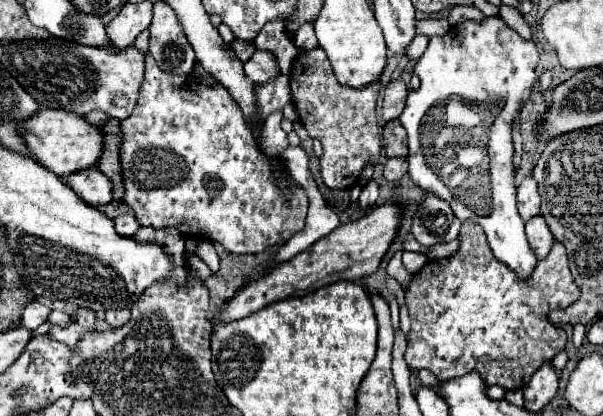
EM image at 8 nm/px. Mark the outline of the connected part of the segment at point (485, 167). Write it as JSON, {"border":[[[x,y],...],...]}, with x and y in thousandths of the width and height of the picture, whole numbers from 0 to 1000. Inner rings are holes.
{"border":[[[821,38],[821,43],[804,43],[801,53],[765,53],[765,58],[751,63],[751,67],[745,72],[745,82],[738,82],[738,87],[721,87],[721,91],[711,96],[708,120],[701,125],[701,135],[695,139],[695,149],[692,149],[692,159],[688,159],[688,178],[698,188],[698,207],[695,207],[695,216],[678,221],[672,264],[668,264],[668,274],[662,279],[662,293],[668,298],[668,308],[675,313],[675,327],[678,327],[678,380],[675,380],[675,389],[678,389],[678,423],[682,423],[682,433],[685,433],[688,442],[695,442],[701,457],[721,462],[728,476],[735,476],[738,486],[745,486],[751,514],[755,514],[761,529],[784,529],[784,534],[791,534],[791,538],[804,553],[808,582],[811,582],[821,620],[824,620],[828,630],[834,630],[837,639],[844,639],[844,644],[857,659],[857,668],[861,668],[864,678],[871,678],[871,673],[884,659],[884,649],[887,649],[887,639],[891,639],[891,620],[887,620],[887,611],[884,611],[884,601],[881,601],[881,591],[877,591],[877,582],[874,582],[874,572],[871,572],[871,538],[867,538],[867,529],[864,529],[864,519],[861,519],[861,510],[857,510],[854,418],[851,418],[851,394],[847,394],[847,385],[851,385],[847,298],[851,298],[854,269],[864,264],[864,250],[877,236],[881,212],[891,202],[891,178],[887,178],[891,149],[894,149],[894,125],[891,125],[887,101],[884,101],[884,96],[867,96],[851,67],[844,67],[844,63],[834,53],[834,43]],[[751,240],[761,240],[761,245],[768,245],[771,255],[784,255],[788,269],[791,269],[798,255],[804,255],[804,269],[801,269],[801,274],[788,274],[788,293],[784,293],[784,279],[778,284],[778,274],[774,274],[771,288],[768,288],[768,284],[765,284],[765,288],[755,288],[755,284],[748,284],[745,274],[738,274],[738,269],[741,269],[741,250],[751,245]]]}

